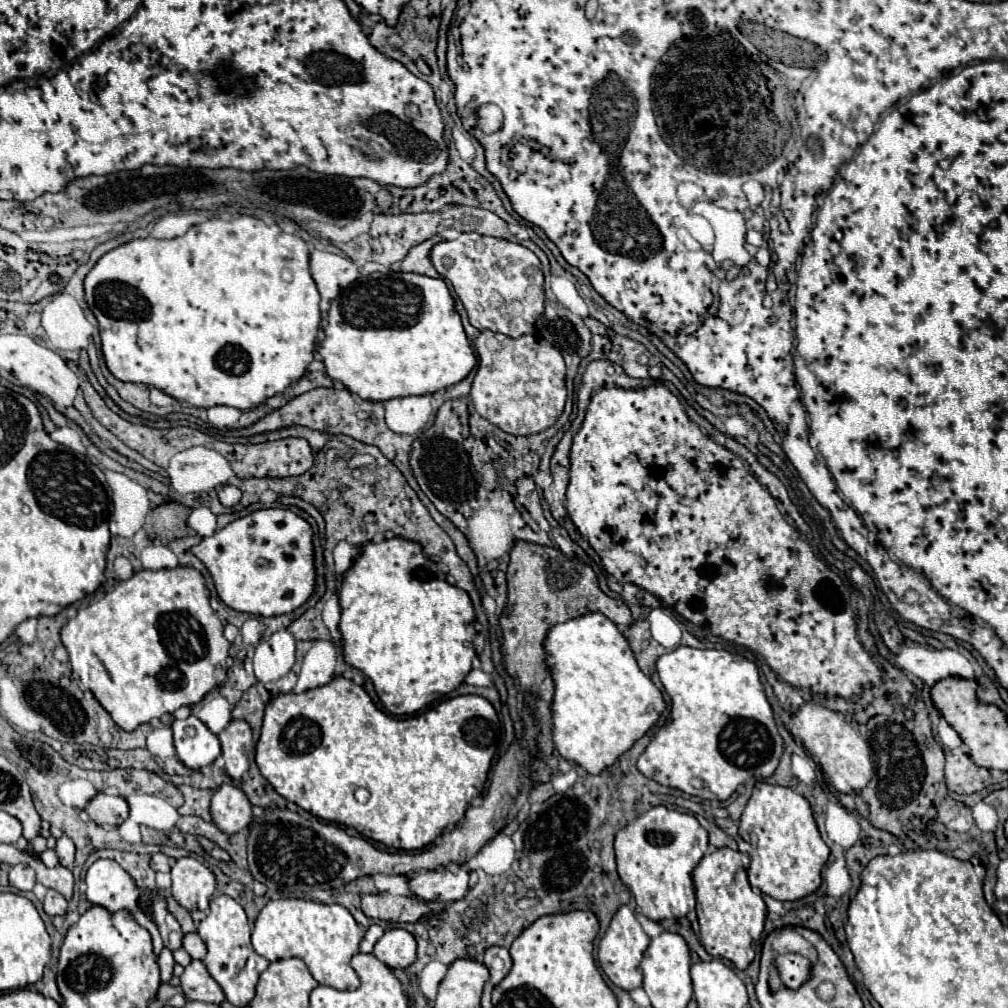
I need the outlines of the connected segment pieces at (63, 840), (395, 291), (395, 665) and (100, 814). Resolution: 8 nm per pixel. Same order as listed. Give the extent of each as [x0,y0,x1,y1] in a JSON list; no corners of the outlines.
[[56,835,74,869],[318,273,476,401],[340,537,476,715],[86,793,128,825]]

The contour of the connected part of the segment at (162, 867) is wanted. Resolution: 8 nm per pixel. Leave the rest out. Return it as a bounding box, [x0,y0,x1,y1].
[150,853,170,873]

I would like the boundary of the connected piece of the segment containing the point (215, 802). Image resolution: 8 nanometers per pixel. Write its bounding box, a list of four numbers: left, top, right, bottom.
[210,785,252,835]

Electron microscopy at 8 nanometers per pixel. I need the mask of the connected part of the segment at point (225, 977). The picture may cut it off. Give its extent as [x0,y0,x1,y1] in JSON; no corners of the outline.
[198,895,268,1007]

